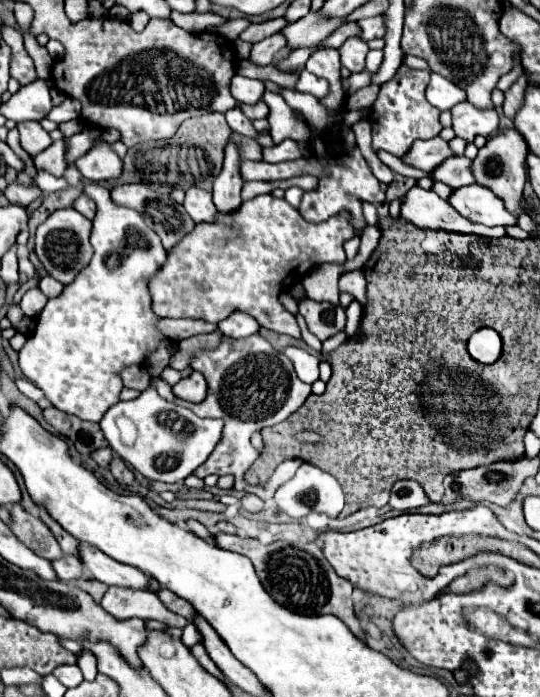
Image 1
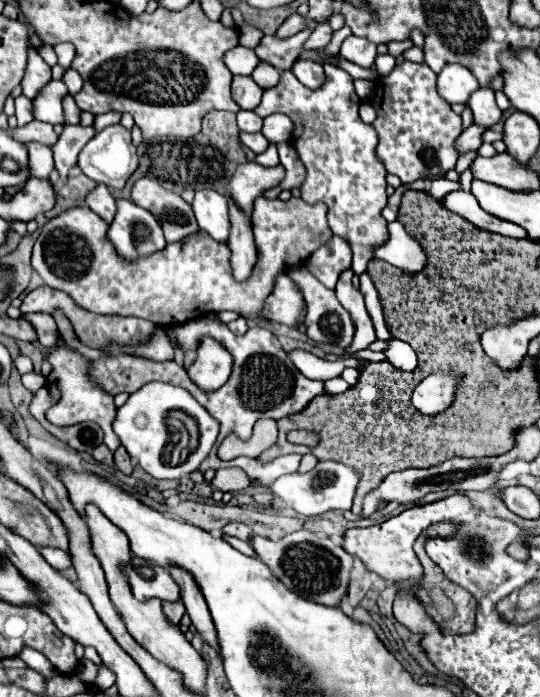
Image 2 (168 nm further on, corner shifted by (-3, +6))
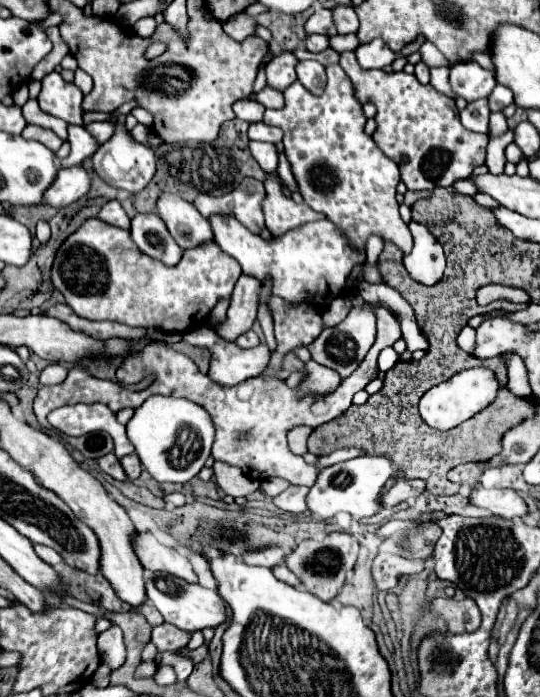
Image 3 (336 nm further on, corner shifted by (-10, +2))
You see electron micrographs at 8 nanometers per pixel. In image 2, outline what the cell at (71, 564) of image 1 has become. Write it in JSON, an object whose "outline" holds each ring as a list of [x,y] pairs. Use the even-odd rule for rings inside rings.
{"outline":[[[38,547],[38,551],[42,553],[42,557],[54,567],[54,569],[66,569],[70,567],[70,557],[68,553],[64,553],[62,549],[52,549],[52,547]]]}

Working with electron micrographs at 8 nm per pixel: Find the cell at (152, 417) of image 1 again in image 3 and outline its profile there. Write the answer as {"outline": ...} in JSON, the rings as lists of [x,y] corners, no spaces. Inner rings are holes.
{"outline":[[[151,395],[139,409],[135,409],[135,415],[129,419],[127,437],[133,443],[135,453],[139,455],[143,467],[151,473],[151,477],[155,481],[159,481],[159,483],[165,483],[165,481],[187,483],[203,469],[207,457],[211,455],[211,447],[215,441],[215,425],[211,425],[211,415],[203,407],[195,405],[189,399]]]}

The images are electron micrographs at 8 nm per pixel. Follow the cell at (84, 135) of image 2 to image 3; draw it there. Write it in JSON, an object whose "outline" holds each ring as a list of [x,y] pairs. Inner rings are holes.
{"outline":[[[89,123],[87,127],[85,127],[99,143],[103,143],[103,141],[107,141],[111,135],[113,135],[113,123]]]}

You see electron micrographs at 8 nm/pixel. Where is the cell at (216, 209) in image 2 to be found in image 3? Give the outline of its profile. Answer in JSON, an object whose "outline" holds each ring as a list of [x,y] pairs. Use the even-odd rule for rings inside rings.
{"outline":[[[231,215],[209,217],[209,223],[219,247],[239,261],[243,273],[253,275],[259,281],[271,277],[273,295],[279,295],[289,303],[305,301],[317,305],[319,309],[325,309],[335,297],[345,293],[345,279],[353,265],[365,261],[365,253],[351,249],[331,221],[307,223],[287,231],[281,237],[273,237],[271,241],[253,235]]]}

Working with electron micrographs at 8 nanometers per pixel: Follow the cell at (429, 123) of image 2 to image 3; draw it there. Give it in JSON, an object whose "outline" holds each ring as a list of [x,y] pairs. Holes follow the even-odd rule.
{"outline":[[[341,53],[339,65],[349,75],[359,99],[369,99],[377,107],[377,129],[373,133],[379,149],[393,159],[401,169],[401,179],[409,191],[423,191],[435,187],[451,187],[455,181],[465,179],[477,165],[485,163],[485,147],[489,137],[465,129],[459,121],[455,101],[443,97],[431,85],[419,83],[411,73],[365,71],[359,67],[355,53]]]}

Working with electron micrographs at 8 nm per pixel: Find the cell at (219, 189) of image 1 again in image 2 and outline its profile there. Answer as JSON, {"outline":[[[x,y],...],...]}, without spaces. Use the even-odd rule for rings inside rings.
{"outline":[[[230,201],[230,209],[232,209],[232,241],[228,243],[230,251],[232,251],[232,273],[236,281],[248,281],[252,275],[252,269],[256,265],[256,247],[254,247],[254,235],[248,229],[248,219],[246,215],[240,213],[240,209],[234,209],[236,205],[232,205]]]}

